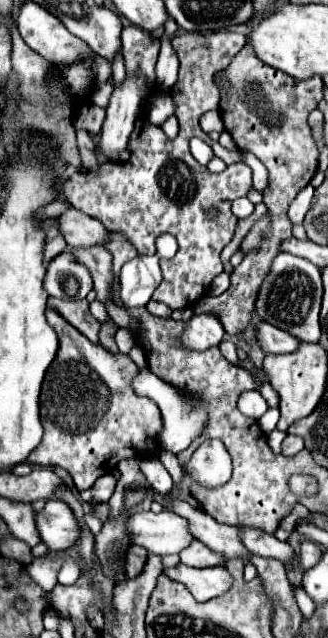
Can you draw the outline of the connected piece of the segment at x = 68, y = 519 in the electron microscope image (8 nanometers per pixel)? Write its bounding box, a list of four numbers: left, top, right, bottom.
[37,500,79,552]

